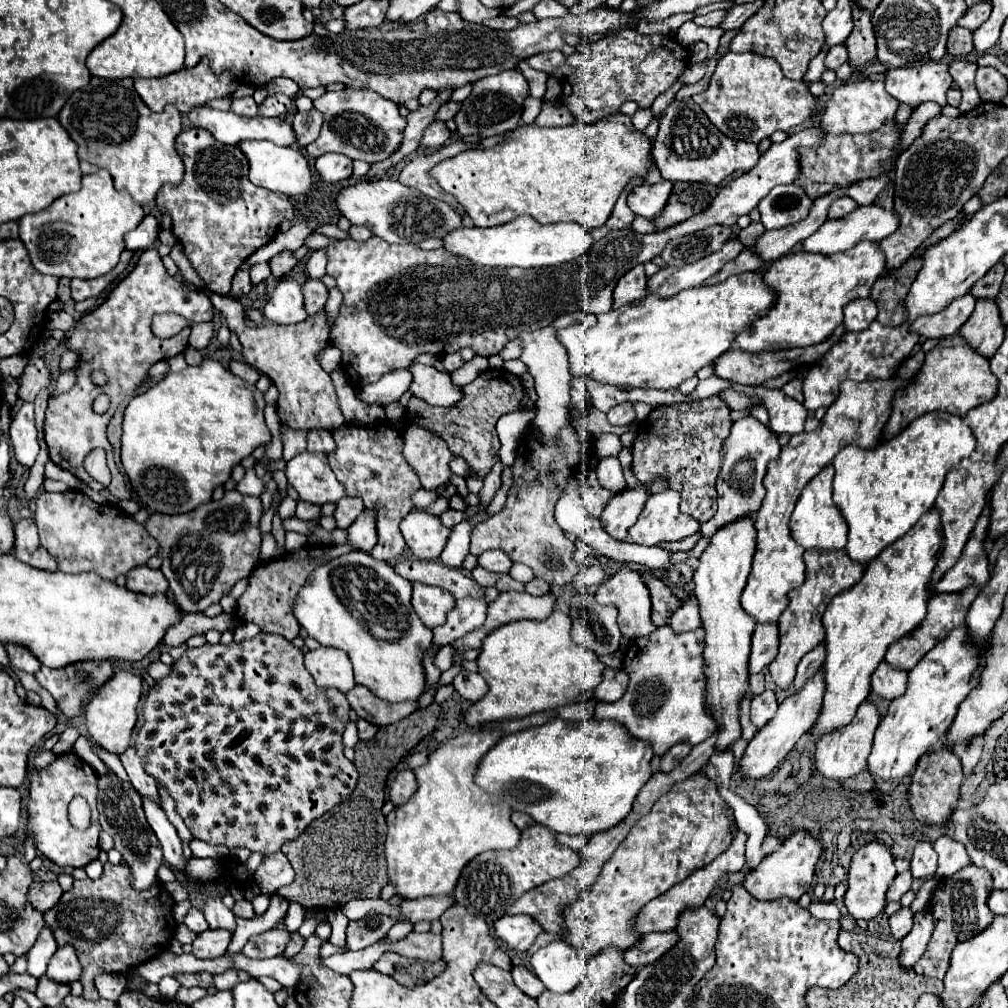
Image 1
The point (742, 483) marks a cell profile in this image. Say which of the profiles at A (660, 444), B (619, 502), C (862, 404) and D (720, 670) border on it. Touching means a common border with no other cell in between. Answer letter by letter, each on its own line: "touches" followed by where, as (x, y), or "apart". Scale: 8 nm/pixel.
A: touches (717, 475)
B: apart
C: touches (763, 480)
D: touches (731, 523)

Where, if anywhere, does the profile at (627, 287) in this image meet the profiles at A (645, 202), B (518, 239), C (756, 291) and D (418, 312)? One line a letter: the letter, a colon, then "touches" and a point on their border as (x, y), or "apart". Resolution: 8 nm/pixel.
A: apart
B: apart
C: touches (635, 300)
D: touches (618, 281)

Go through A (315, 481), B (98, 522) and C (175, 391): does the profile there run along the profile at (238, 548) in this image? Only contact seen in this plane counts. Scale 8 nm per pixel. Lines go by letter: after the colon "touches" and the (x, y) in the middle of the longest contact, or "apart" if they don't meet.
A: apart
B: touches (153, 537)
C: touches (180, 513)

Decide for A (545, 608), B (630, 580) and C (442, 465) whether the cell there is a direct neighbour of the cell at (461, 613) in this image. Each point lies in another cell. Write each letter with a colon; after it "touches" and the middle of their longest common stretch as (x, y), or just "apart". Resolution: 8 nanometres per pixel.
A: touches (475, 628)
B: apart
C: apart

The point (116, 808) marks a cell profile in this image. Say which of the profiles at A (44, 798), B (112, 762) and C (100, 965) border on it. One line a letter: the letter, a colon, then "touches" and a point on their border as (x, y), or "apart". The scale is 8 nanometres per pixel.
A: touches (96, 803)
B: touches (118, 777)
C: touches (132, 879)

